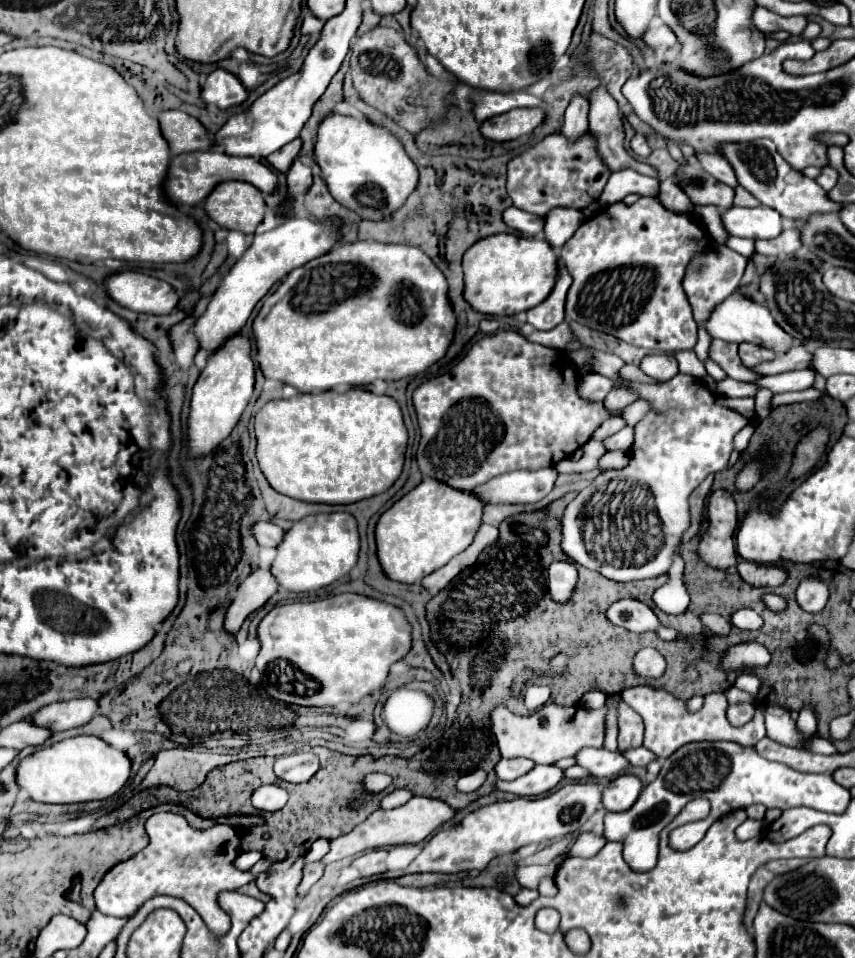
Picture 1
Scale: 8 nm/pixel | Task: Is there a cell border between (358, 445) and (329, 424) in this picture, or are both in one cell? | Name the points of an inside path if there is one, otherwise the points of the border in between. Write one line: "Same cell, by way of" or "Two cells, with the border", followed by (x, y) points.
Same cell, by way of (349, 425)

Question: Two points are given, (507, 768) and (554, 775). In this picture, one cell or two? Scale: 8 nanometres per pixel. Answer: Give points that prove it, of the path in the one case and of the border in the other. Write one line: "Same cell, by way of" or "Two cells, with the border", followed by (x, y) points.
Two cells, with the border (497, 780), (511, 781), (522, 775), (527, 775), (528, 771), (535, 764)

